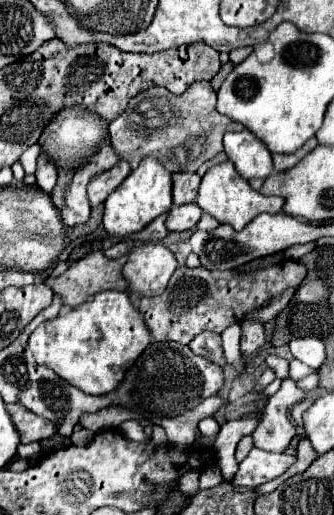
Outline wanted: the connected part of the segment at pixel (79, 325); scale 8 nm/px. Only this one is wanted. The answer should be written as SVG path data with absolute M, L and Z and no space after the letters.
M105 290L93 298L93 302L85 302L79 308L73 308L57 318L43 322L31 336L29 336L29 350L33 352L37 364L47 366L57 372L65 382L71 382L75 388L83 390L85 394L91 392L113 392L125 376L125 368L135 362L141 352L151 344L151 334L143 322L143 316L131 304L127 292Z

